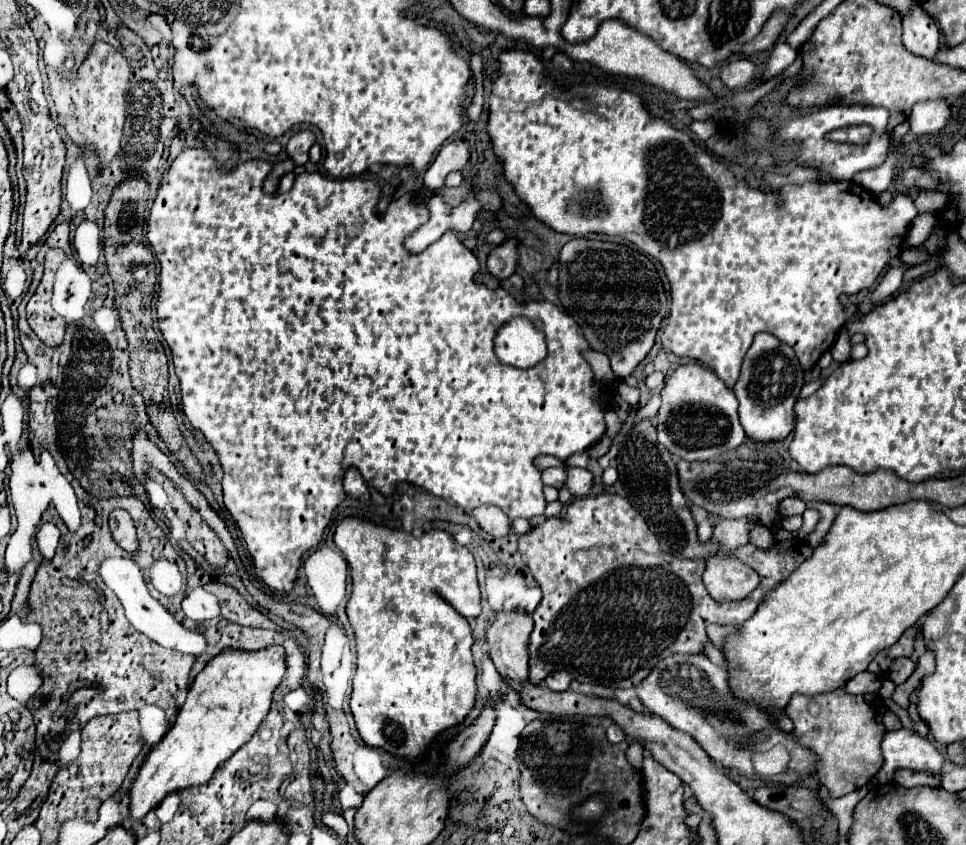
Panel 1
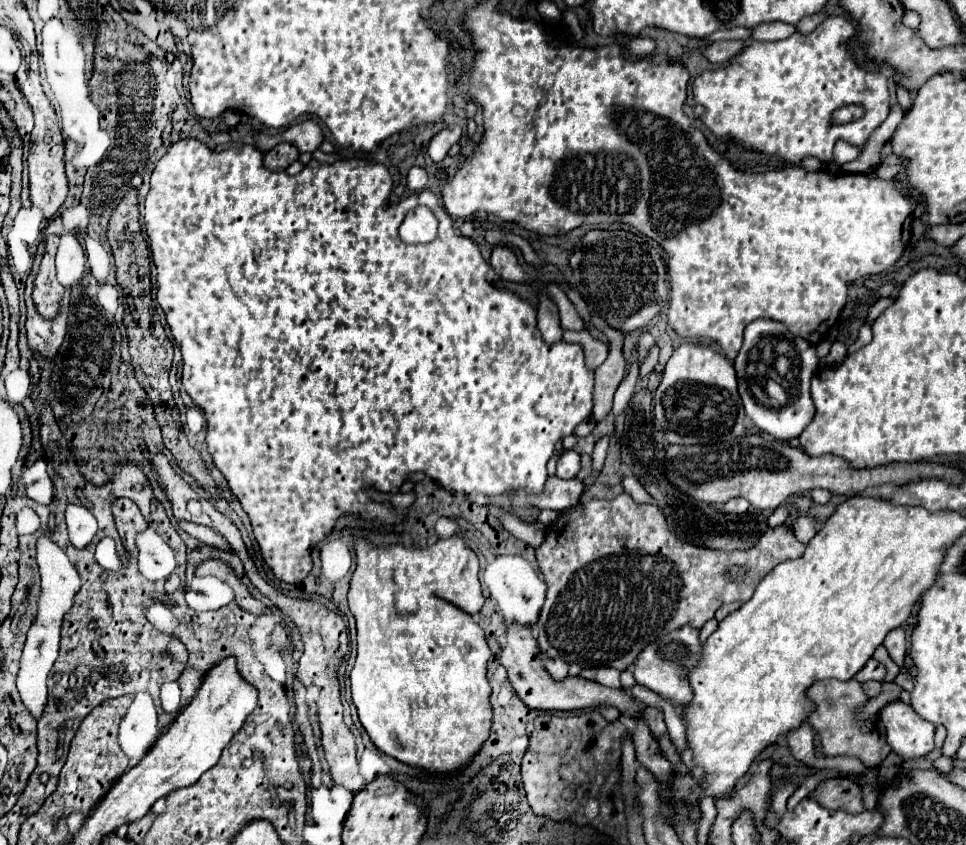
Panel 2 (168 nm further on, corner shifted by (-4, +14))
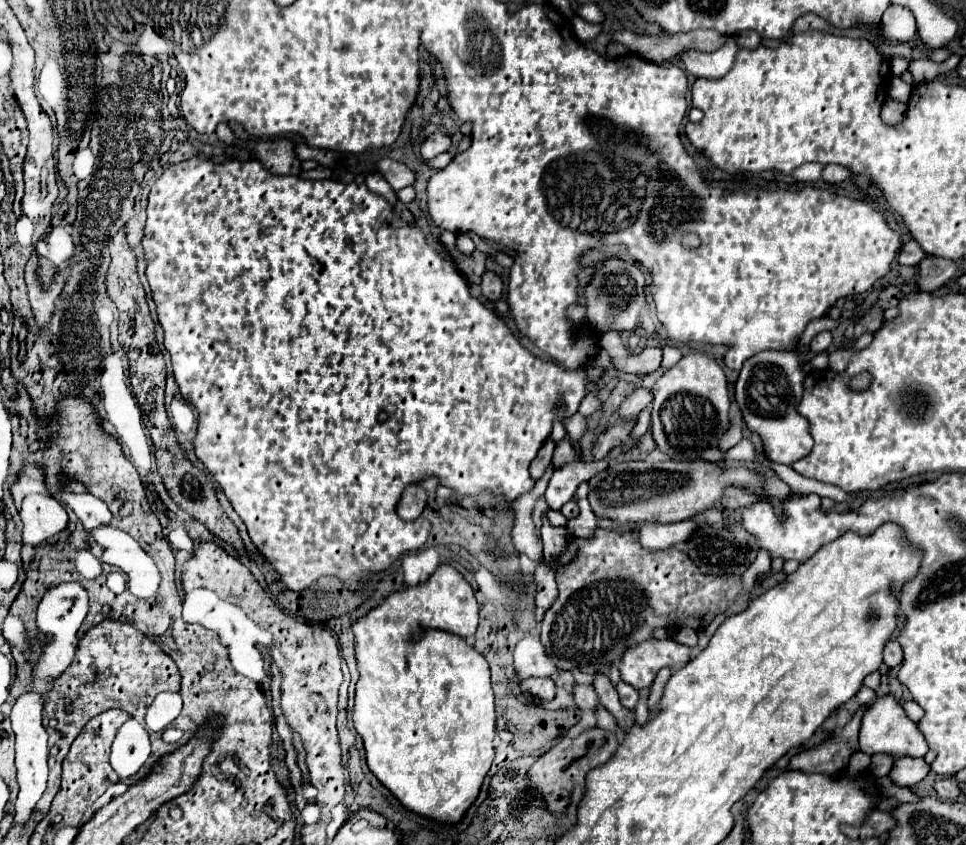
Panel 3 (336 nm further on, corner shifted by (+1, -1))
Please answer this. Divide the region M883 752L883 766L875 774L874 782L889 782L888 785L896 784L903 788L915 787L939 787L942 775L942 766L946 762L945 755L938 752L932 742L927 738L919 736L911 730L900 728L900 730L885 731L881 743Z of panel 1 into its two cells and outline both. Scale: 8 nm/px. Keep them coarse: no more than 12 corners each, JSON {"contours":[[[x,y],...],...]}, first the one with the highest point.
{"contours":[[[911,730],[885,731],[883,766],[874,782],[894,771],[942,775],[945,755]],[[907,769],[894,771],[893,782],[906,789],[935,788],[940,778]]]}

